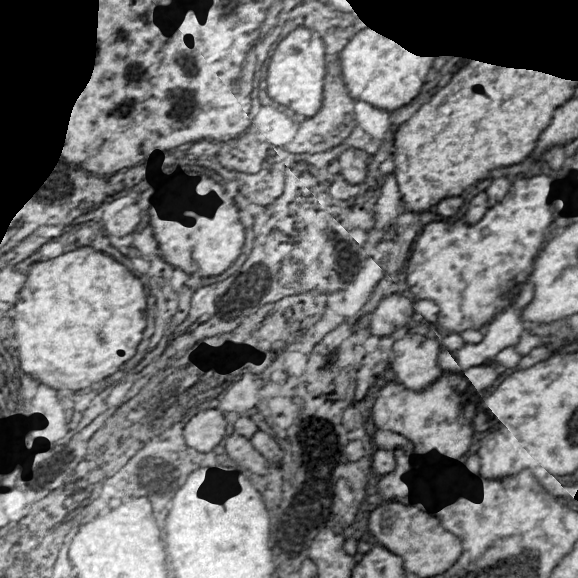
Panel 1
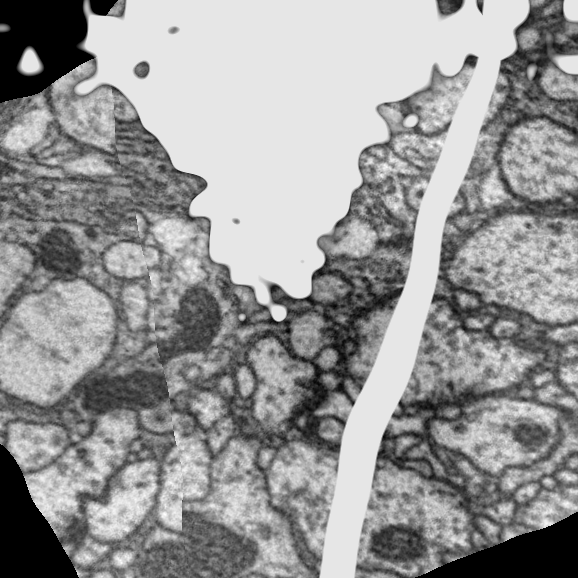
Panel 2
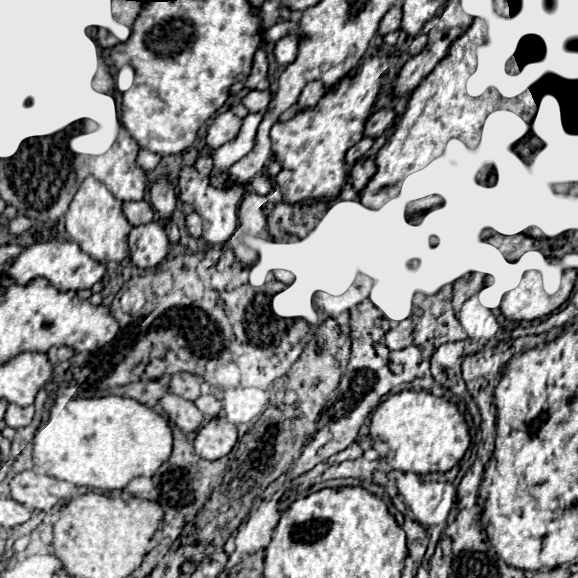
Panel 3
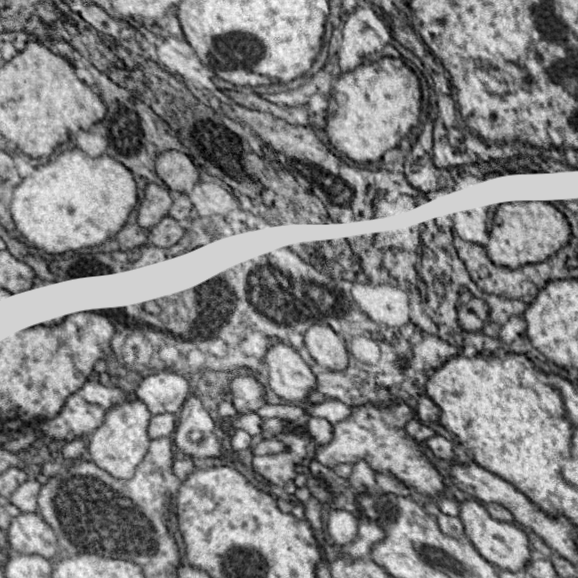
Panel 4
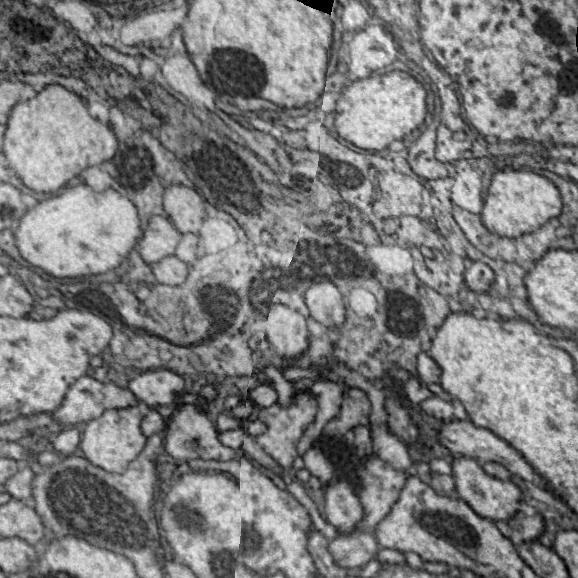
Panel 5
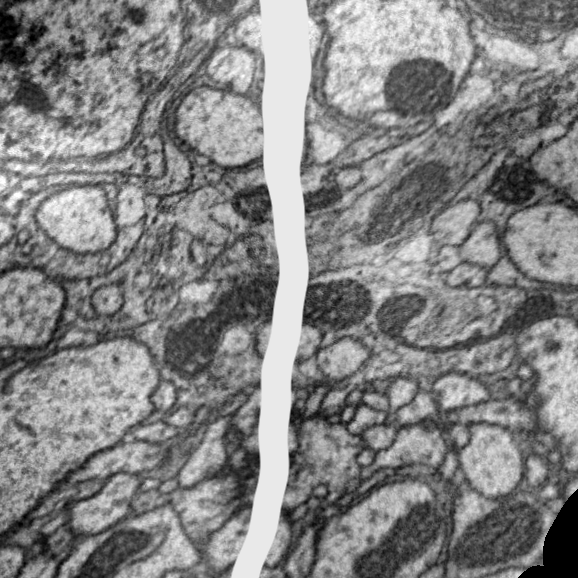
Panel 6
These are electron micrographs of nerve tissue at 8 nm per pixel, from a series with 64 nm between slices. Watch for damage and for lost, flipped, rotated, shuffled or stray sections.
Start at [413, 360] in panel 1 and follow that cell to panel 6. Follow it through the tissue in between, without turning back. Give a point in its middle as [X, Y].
[339, 361]

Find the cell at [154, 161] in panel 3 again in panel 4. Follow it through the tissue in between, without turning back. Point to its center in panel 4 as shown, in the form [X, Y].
[183, 468]

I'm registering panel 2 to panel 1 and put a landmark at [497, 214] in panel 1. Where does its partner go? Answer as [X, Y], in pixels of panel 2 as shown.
[493, 342]

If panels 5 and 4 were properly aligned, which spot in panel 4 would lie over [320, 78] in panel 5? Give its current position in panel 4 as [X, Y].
[318, 43]

